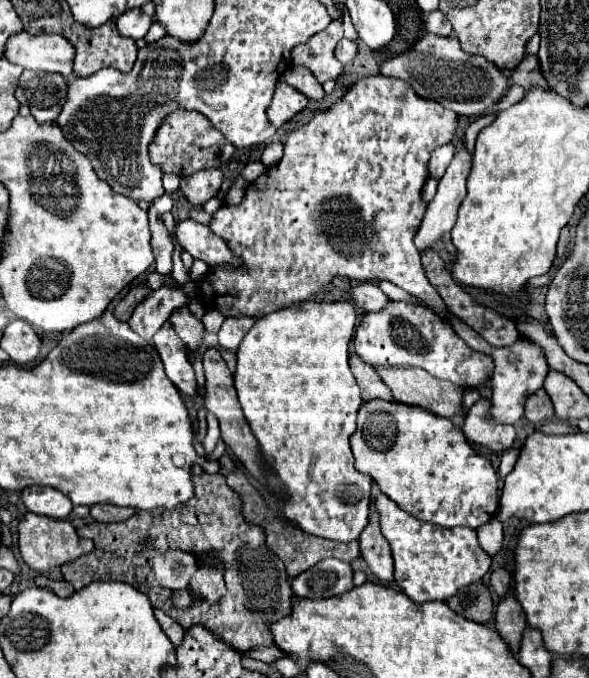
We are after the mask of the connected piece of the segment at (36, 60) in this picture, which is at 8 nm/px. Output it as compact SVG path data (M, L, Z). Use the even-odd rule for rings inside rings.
M26 31L12 35L6 43L4 57L24 69L72 75L74 47L62 35L30 35Z

